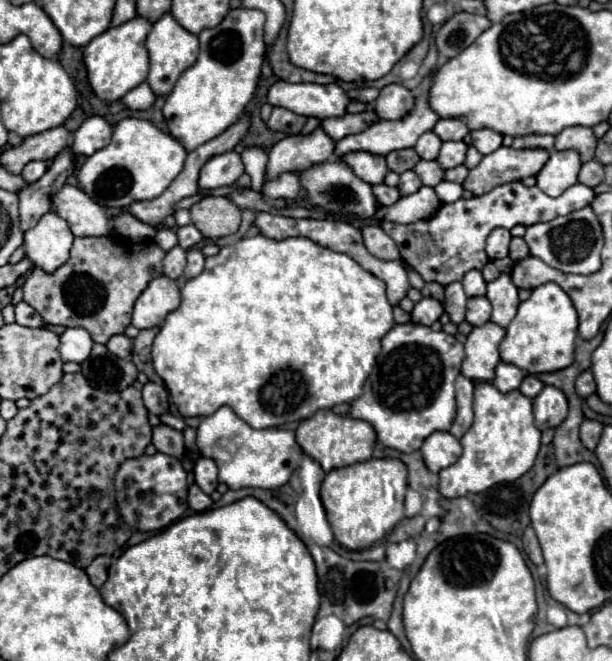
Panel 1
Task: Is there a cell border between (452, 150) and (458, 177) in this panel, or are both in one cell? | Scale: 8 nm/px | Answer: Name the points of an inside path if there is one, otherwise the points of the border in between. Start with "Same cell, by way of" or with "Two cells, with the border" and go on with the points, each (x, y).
Two cells, with the border (446, 170), (465, 164)

